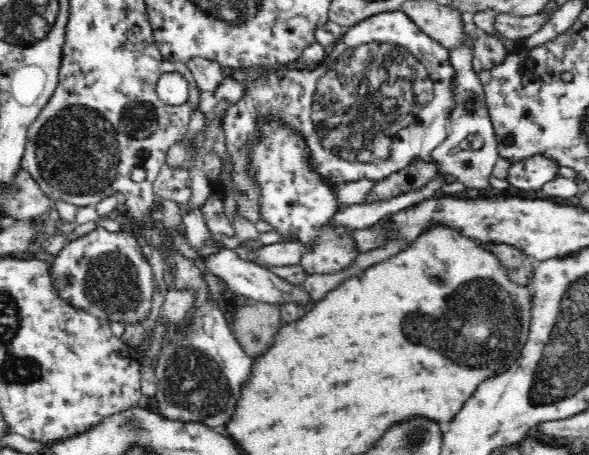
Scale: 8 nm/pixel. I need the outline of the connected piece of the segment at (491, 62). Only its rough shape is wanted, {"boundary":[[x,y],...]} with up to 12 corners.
{"boundary":[[477,27],[472,66],[476,76],[504,64],[504,44]]}

